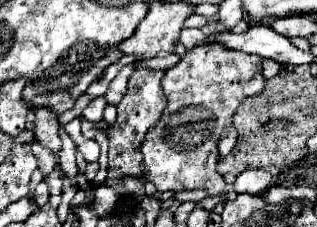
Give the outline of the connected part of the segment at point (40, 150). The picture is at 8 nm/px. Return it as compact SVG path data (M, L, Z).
M34 140L34 144L32 144L32 152L34 152L34 156L38 158L38 170L42 172L42 176L52 174L52 172L54 172L54 168L58 168L58 166L60 166L58 156L56 156L54 152L50 152L48 148L40 146L40 144L38 144L38 140Z

